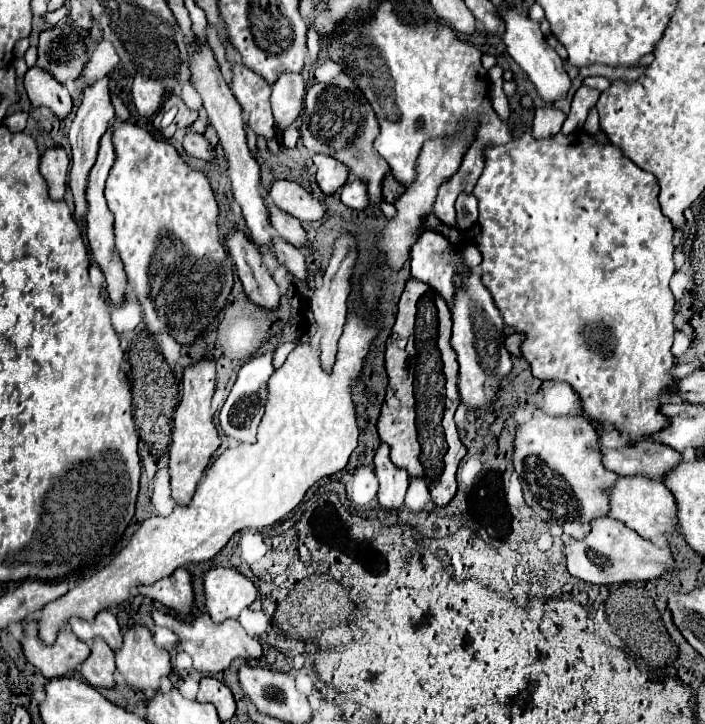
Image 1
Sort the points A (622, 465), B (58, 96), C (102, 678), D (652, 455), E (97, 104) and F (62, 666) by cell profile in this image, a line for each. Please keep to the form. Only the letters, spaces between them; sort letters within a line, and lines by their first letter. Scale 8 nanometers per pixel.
A D
B
C
E
F

